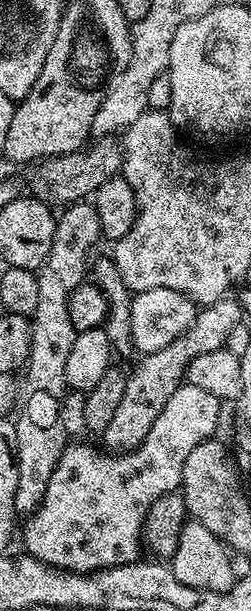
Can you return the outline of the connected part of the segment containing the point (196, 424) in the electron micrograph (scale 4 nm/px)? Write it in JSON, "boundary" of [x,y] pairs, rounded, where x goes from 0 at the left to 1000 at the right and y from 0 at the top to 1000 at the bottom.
{"boundary":[[[733,627],[673,646],[673,660],[657,660],[641,679],[610,686],[594,712],[578,712],[570,723],[530,738],[442,740],[394,736],[378,728],[271,727],[211,771],[211,784],[195,784],[163,823],[104,848],[108,861],[92,866],[104,903],[199,930],[287,938],[371,938],[382,931],[434,931],[446,925],[510,925],[558,917],[554,897],[566,900],[578,892],[578,854],[602,825],[725,795],[729,759],[765,743],[769,732],[861,714],[873,668],[873,651],[833,646],[833,640],[801,640],[801,633]]]}

